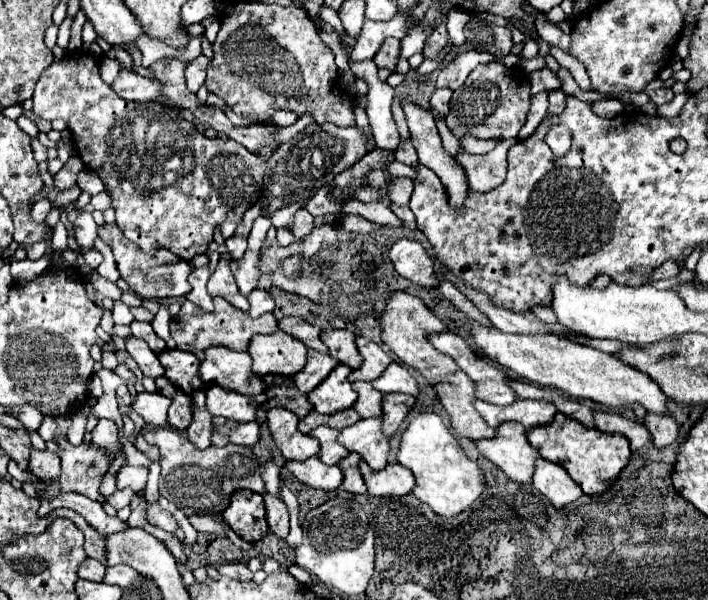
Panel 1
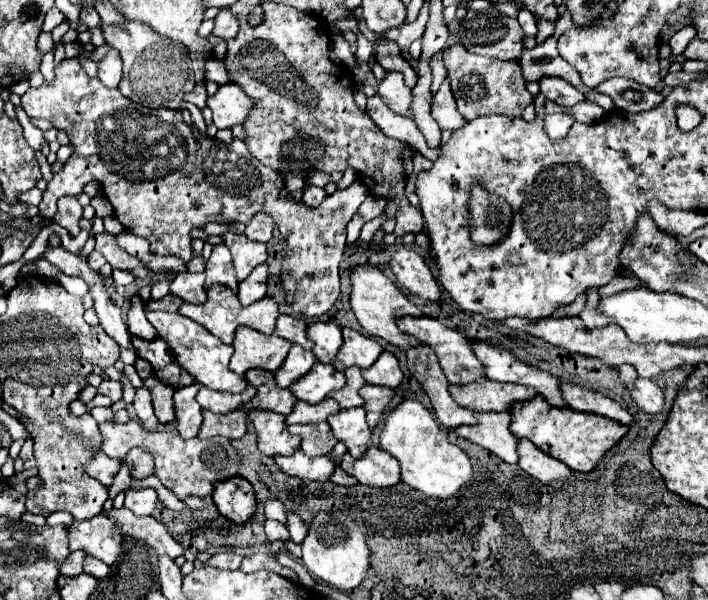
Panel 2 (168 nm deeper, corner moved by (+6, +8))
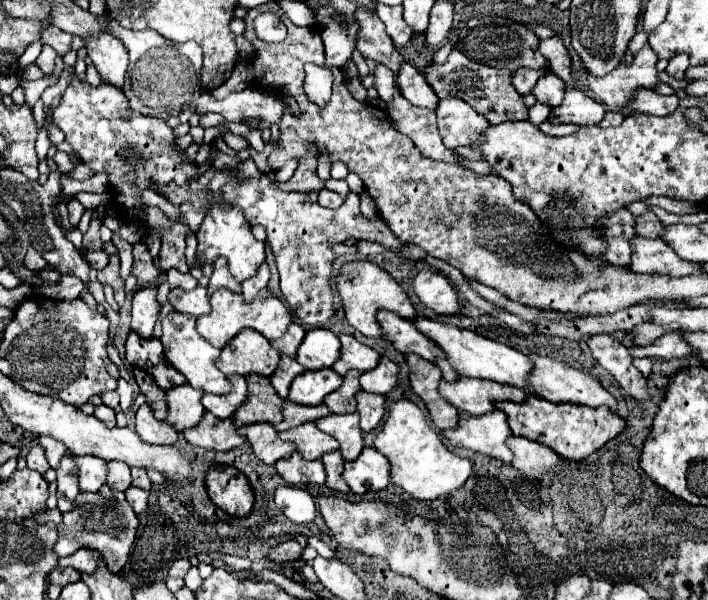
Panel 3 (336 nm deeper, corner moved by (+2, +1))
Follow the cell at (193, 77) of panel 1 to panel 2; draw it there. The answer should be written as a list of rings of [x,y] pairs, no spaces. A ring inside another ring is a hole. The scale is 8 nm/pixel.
[[[199,82],[195,85],[194,89],[185,95],[184,101],[190,102],[200,109],[206,106],[206,100],[208,98],[208,93],[204,82]]]

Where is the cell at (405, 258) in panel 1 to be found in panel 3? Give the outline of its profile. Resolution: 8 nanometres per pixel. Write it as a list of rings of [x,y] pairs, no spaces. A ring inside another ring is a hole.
[[[420,269],[412,277],[412,289],[420,303],[438,315],[454,315],[458,311],[458,293],[442,273]]]

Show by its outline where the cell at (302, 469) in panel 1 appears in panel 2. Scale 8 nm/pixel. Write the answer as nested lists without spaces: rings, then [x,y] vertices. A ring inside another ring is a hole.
[[[300,448],[292,456],[276,456],[274,460],[284,474],[296,476],[302,480],[326,482],[334,472],[334,462],[328,456],[308,458],[304,452],[300,452]]]

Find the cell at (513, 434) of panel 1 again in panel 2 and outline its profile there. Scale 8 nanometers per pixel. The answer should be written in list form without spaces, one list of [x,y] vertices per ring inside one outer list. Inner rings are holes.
[[[476,412],[476,424],[474,426],[458,426],[454,432],[460,438],[466,438],[498,458],[502,458],[508,464],[518,462],[516,444],[518,438],[510,432],[510,412]]]

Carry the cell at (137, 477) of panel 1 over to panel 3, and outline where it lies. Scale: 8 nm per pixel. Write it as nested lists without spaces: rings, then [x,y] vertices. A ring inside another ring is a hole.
[[[76,457],[76,465],[80,471],[80,489],[82,491],[100,491],[100,487],[108,479],[108,465],[104,459],[98,457]]]

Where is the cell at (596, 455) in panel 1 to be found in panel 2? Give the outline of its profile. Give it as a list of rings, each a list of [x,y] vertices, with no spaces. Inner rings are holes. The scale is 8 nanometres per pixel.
[[[536,396],[528,402],[516,402],[510,408],[512,422],[510,430],[518,438],[528,438],[534,442],[542,452],[562,460],[566,466],[578,472],[590,472],[600,458],[626,434],[626,426],[608,420],[606,416],[596,416],[588,412],[576,412],[572,408],[552,408],[542,396]]]

